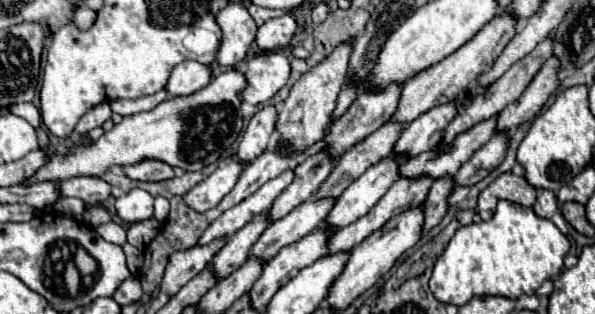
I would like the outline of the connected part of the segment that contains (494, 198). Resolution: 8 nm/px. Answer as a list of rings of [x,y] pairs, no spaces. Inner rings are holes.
[[[510,172],[500,174],[478,196],[476,212],[480,214],[482,220],[492,218],[498,200],[508,200],[508,202],[514,202],[514,204],[532,206],[536,202],[536,190],[522,176],[514,176]]]

